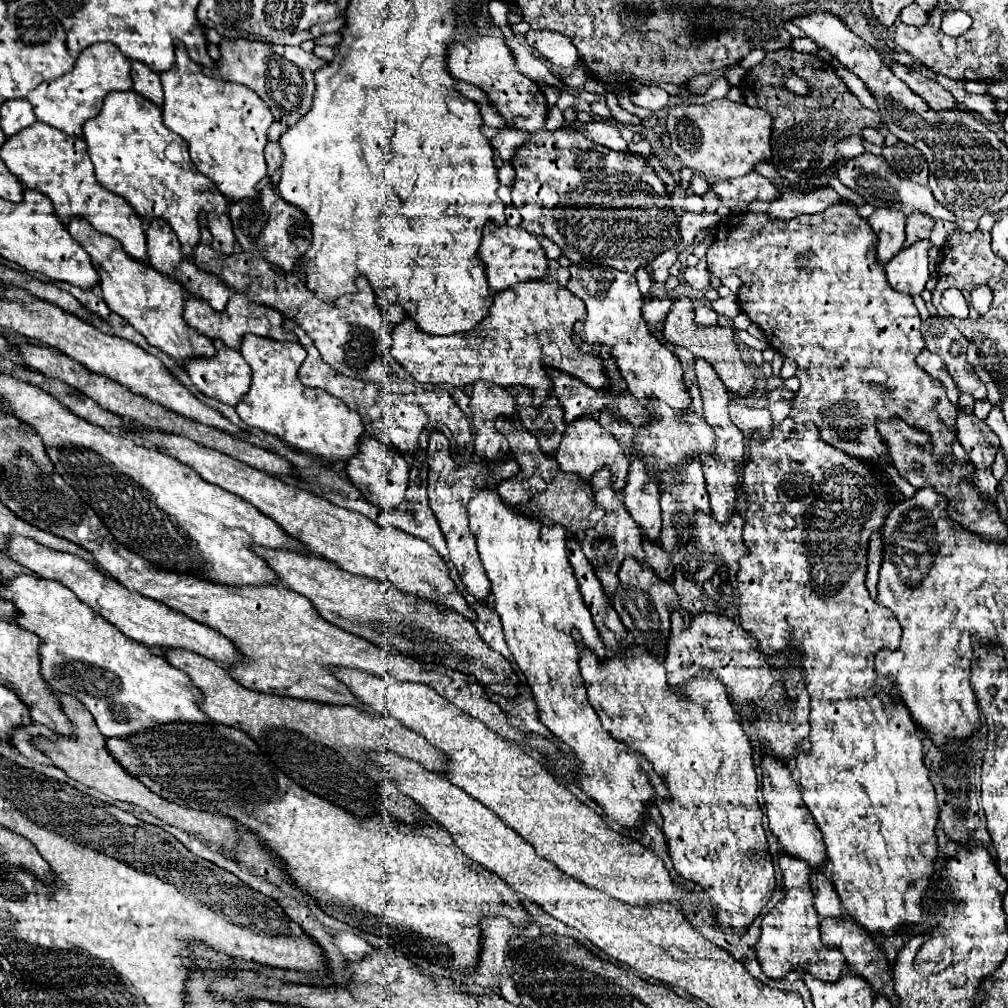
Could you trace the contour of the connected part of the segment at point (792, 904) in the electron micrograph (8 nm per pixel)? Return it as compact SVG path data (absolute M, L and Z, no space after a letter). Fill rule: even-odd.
M779 852L779 868L783 870L783 898L765 914L761 922L761 938L755 944L757 960L769 978L783 978L791 968L809 968L815 978L833 982L845 970L843 954L837 948L823 946L819 930L819 914L813 906L813 892L809 886L811 868L805 860Z

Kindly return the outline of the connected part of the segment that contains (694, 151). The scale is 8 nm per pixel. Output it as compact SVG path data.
M727 98L711 100L705 106L677 104L669 110L667 130L671 150L697 174L713 180L745 176L761 160L771 158L771 114L763 108L731 102Z

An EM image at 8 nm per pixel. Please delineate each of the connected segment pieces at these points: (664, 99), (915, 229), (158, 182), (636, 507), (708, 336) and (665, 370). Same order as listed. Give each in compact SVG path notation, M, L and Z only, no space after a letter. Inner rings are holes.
M641 86L631 94L631 100L637 106L649 108L649 110L661 110L669 102L669 94L659 86Z
M913 212L911 216L907 216L907 240L905 240L905 246L917 242L917 240L923 240L931 234L933 230L933 220L931 216L923 216L923 212Z
M135 90L111 92L103 100L99 116L93 116L83 124L83 138L89 146L89 156L95 166L97 180L111 192L121 194L139 216L145 220L163 218L179 236L183 256L191 256L197 244L199 212L207 212L207 226L215 236L213 248L223 254L233 254L235 236L229 220L229 200L215 188L213 180L207 180L187 154L187 142L171 132L161 120L161 108L151 100L141 98Z
M631 460L627 486L623 488L623 502L643 530L643 536L657 540L661 532L659 484L651 484L651 476L647 476L643 460Z
M681 296L677 300L673 300L673 306L665 318L665 330L663 336L667 342L685 346L687 350L693 352L695 358L703 358L707 360L715 372L719 374L719 378L723 380L723 384L735 392L737 396L747 396L753 392L755 388L755 378L751 368L745 366L739 348L737 348L737 340L735 340L735 330L733 328L725 328L725 326L699 326L695 322L695 306L689 298Z
M571 264L569 266L569 282L567 282L567 288L579 296L585 306L587 306L587 316L583 320L579 320L575 324L575 334L581 336L581 340L587 340L587 342L595 342L595 344L607 344L611 348L611 356L617 360L617 366L621 370L621 376L623 380L627 382L627 388L629 392L641 400L641 404L645 408L649 408L649 402L647 398L659 398L661 402L669 404L671 408L675 408L677 414L685 414L689 408L691 408L691 396L689 392L685 390L683 386L683 370L681 370L681 362L679 358L669 352L653 334L651 330L647 328L647 322L643 320L641 316L641 306L643 306L643 296L637 288L637 280L635 276L627 274L627 272L621 272L621 270L615 270L615 268L601 268L601 266L585 266L581 268L579 264Z

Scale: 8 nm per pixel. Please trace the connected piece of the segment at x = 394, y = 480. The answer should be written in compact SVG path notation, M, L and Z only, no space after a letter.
M361 436L359 452L351 456L351 460L347 460L345 472L363 492L363 496L375 502L381 510L387 510L387 512L395 510L405 500L405 488L407 488L407 476L409 476L409 466L405 458L399 456L397 452L383 448L383 444L379 444L379 440L371 440L371 436Z

